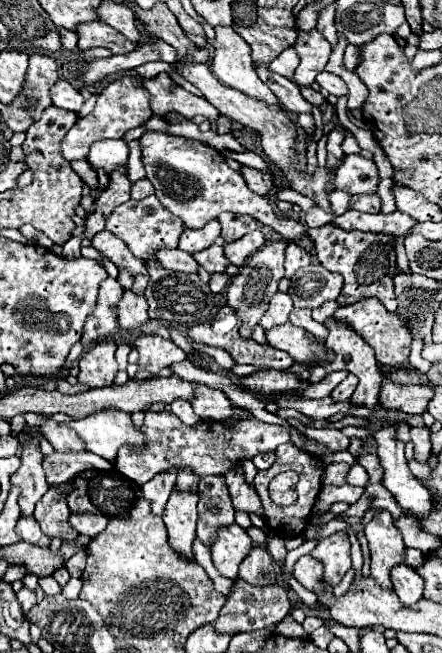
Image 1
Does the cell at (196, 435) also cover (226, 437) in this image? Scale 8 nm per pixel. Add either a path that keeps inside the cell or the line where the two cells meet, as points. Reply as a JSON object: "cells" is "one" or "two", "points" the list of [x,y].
{"cells":"one","points":[[212,441]]}

